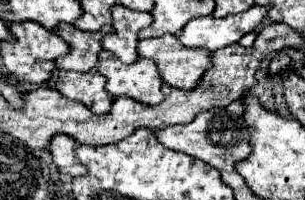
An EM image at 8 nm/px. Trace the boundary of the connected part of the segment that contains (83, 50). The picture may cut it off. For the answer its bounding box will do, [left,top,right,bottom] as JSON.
[55,23,113,71]

